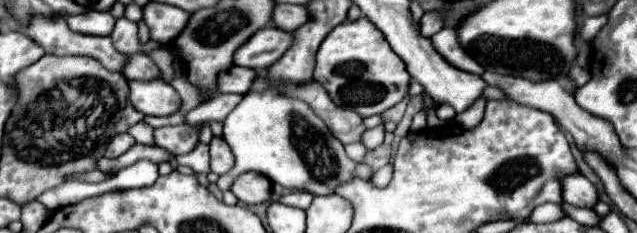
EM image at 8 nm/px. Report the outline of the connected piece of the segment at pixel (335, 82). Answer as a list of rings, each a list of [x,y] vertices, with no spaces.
[[[360,17],[358,21],[340,23],[338,27],[334,27],[330,31],[330,35],[322,41],[322,45],[318,49],[314,79],[328,91],[330,99],[334,99],[336,105],[352,109],[352,111],[360,113],[362,117],[380,115],[386,109],[394,107],[408,95],[408,87],[410,87],[410,73],[406,71],[406,63],[390,49],[384,35],[366,17]]]

